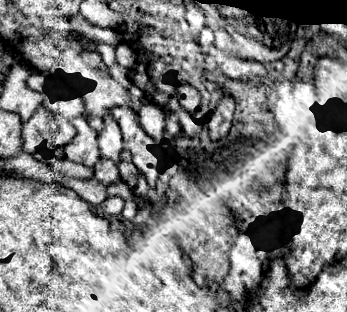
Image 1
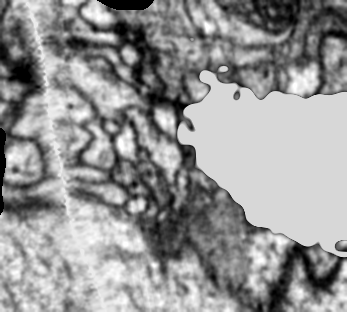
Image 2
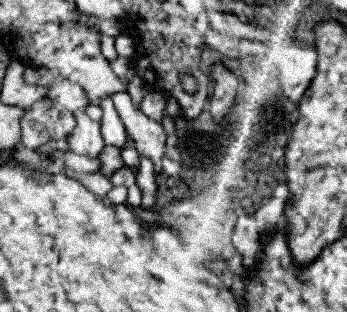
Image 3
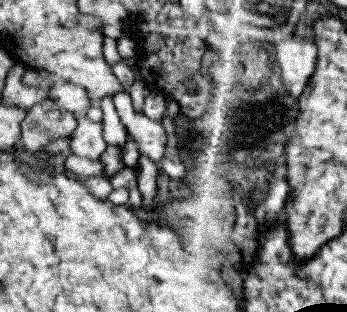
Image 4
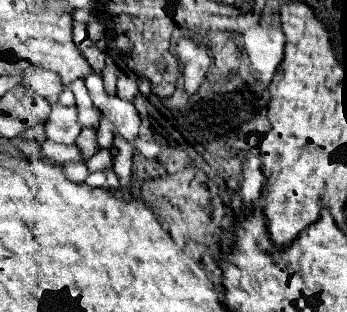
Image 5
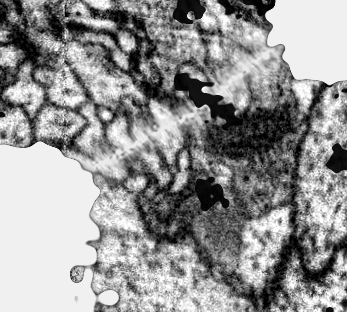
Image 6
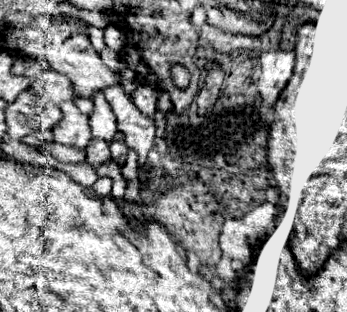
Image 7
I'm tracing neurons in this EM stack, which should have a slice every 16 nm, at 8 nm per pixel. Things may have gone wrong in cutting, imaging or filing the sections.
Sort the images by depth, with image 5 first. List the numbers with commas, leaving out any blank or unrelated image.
5, 4, 3, 7, 1, 2, 6

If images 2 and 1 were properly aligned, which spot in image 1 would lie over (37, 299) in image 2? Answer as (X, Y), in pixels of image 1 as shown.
(2, 272)

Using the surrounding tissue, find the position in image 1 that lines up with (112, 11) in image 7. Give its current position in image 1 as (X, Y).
(126, 29)

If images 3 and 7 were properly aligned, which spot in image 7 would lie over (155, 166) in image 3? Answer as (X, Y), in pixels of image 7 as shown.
(141, 157)

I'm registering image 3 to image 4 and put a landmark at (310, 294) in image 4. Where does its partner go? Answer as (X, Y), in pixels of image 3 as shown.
(311, 296)

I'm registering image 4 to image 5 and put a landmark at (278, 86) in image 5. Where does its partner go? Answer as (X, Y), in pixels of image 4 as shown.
(308, 98)

